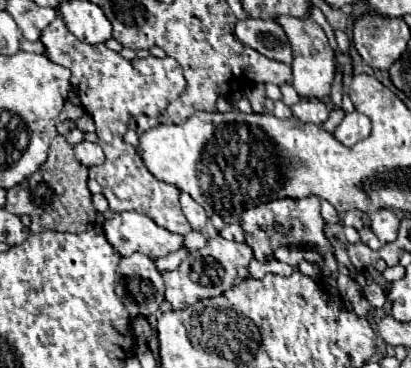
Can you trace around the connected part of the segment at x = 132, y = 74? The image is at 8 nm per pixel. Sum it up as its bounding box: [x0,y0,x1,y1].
[40,16,192,234]

